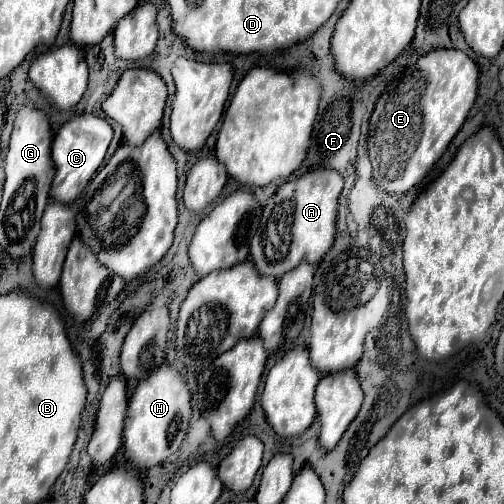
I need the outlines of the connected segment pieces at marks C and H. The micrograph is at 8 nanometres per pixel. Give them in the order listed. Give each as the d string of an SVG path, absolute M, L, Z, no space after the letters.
M77 114L59 128L53 140L53 154L51 154L55 162L55 170L57 170L53 184L51 184L53 200L71 204L83 192L83 188L89 184L97 168L101 166L111 138L113 138L113 128L107 124L107 120L95 114Z
M169 364L159 366L151 376L141 380L129 400L125 430L123 430L123 446L129 462L147 470L165 462L173 452L177 452L179 444L187 434L187 424L191 416L191 392L185 384L185 378Z

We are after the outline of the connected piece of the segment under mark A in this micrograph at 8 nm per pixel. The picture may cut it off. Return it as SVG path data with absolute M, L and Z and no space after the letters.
M315 168L293 182L285 182L277 188L275 196L265 204L261 212L259 228L251 240L251 260L259 268L261 276L283 276L299 262L321 262L329 252L335 238L337 198L343 188L343 176L333 168Z

